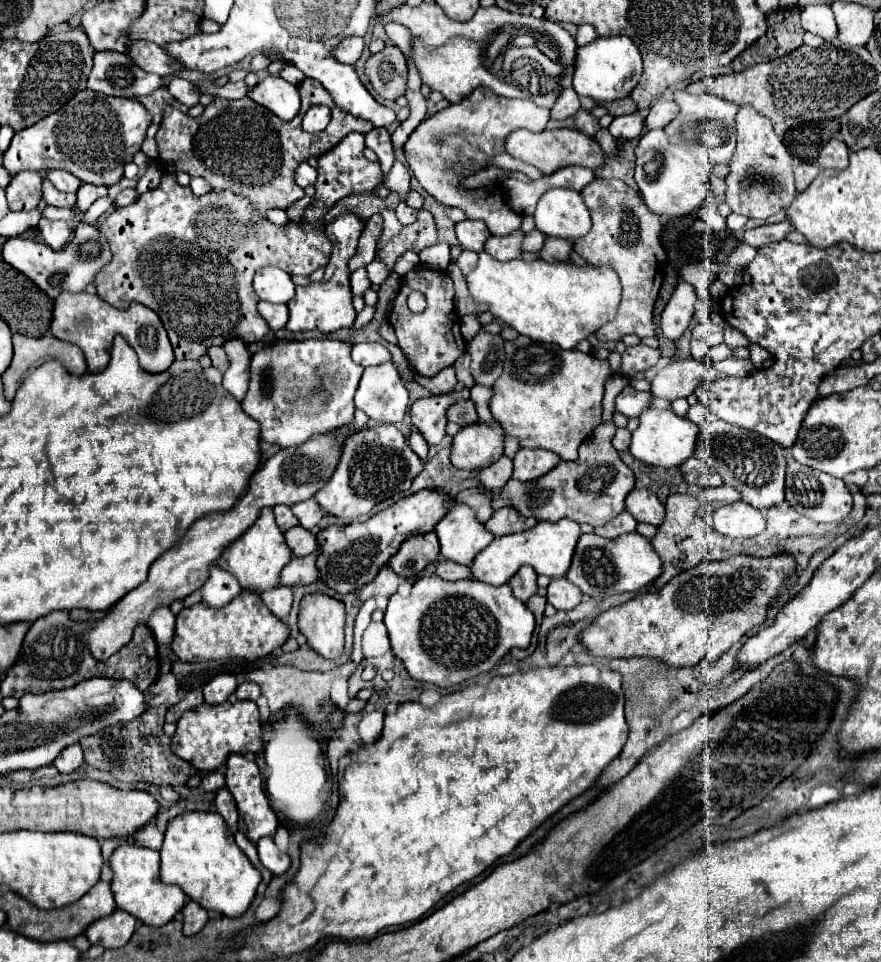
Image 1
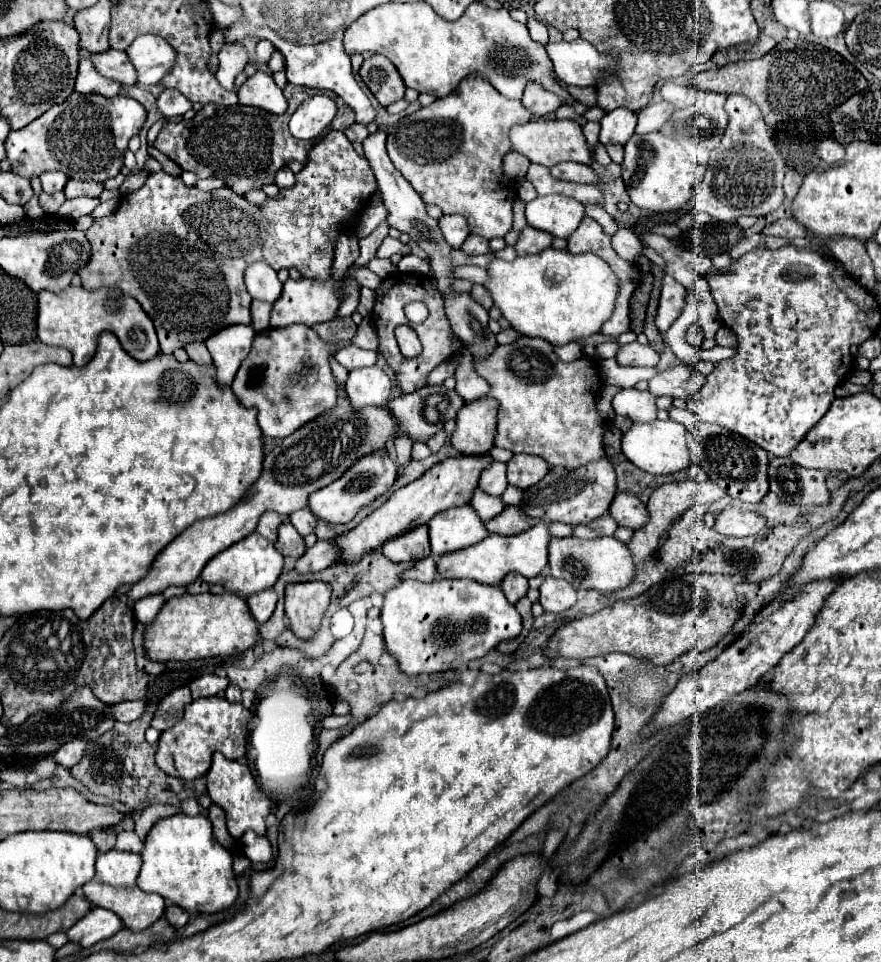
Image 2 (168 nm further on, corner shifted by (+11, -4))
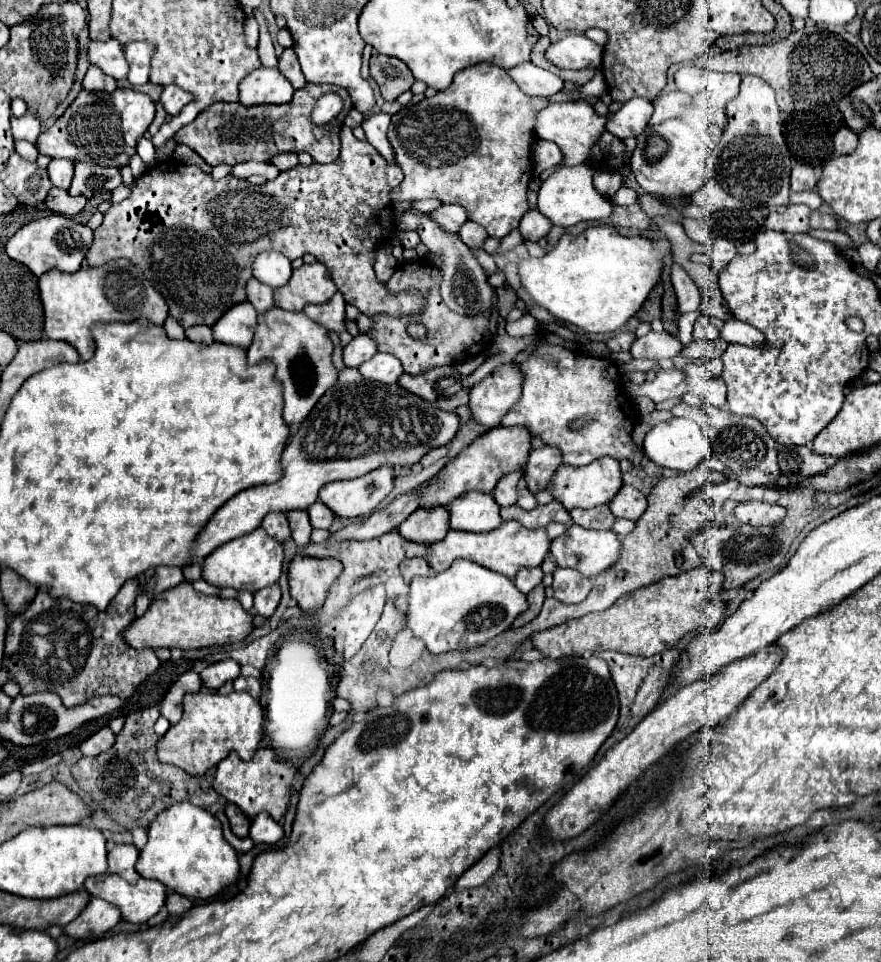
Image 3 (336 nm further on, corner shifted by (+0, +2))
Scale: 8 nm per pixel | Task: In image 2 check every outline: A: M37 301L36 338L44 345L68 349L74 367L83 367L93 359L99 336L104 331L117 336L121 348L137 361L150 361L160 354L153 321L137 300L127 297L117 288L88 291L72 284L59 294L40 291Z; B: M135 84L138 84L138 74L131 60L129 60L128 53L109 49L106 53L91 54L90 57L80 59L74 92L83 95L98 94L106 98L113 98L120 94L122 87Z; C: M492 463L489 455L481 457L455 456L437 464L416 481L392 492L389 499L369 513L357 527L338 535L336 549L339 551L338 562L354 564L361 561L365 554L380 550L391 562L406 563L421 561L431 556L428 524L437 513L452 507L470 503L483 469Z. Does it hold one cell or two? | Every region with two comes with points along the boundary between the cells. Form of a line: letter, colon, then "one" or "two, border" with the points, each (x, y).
A: one
B: two, border (90, 57), (92, 65), (102, 75), (118, 80), (123, 86)
C: two, border (427, 526), (419, 525), (389, 538), (380, 549)

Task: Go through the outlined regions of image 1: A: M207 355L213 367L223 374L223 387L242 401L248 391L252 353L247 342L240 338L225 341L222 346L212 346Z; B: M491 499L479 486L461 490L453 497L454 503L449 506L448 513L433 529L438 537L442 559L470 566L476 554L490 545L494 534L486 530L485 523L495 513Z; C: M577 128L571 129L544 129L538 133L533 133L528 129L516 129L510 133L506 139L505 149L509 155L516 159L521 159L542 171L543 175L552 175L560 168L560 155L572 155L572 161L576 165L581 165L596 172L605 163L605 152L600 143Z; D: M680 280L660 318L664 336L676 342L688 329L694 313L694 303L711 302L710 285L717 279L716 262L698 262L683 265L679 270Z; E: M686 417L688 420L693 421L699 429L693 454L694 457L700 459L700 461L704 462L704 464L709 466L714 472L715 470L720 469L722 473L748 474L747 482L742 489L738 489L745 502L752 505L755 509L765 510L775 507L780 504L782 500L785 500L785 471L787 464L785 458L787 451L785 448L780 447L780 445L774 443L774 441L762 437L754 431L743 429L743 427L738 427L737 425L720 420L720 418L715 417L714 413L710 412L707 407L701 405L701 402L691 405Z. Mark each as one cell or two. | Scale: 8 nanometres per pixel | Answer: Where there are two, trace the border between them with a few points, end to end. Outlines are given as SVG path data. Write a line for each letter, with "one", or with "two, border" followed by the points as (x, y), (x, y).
A: two, border (220, 346), (223, 348), (228, 359), (228, 365), (223, 374)
B: two, border (454, 501), (457, 500), (465, 503), (484, 524)
C: one
D: two, border (680, 279), (686, 280), (694, 287), (700, 300)
E: one

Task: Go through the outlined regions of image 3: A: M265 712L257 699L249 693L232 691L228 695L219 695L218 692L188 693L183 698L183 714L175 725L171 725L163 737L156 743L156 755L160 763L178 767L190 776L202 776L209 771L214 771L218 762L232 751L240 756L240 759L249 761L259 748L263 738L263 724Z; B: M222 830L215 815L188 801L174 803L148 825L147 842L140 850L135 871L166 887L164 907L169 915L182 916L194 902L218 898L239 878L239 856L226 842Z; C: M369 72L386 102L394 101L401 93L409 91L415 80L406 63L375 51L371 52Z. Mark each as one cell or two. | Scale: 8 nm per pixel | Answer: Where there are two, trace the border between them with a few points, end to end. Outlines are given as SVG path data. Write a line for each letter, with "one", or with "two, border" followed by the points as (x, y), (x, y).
A: one
B: two, border (168, 891), (177, 892), (195, 901)
C: one

